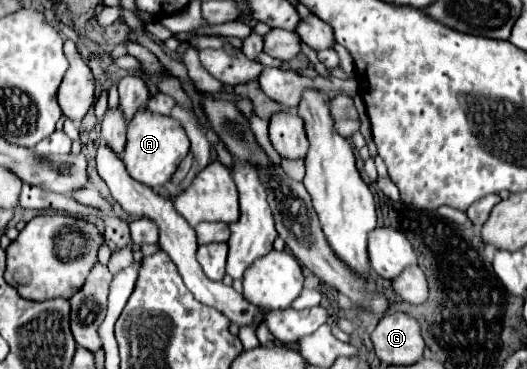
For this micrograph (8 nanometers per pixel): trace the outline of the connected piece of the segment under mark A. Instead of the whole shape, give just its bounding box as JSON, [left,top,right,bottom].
[123,110,189,188]

